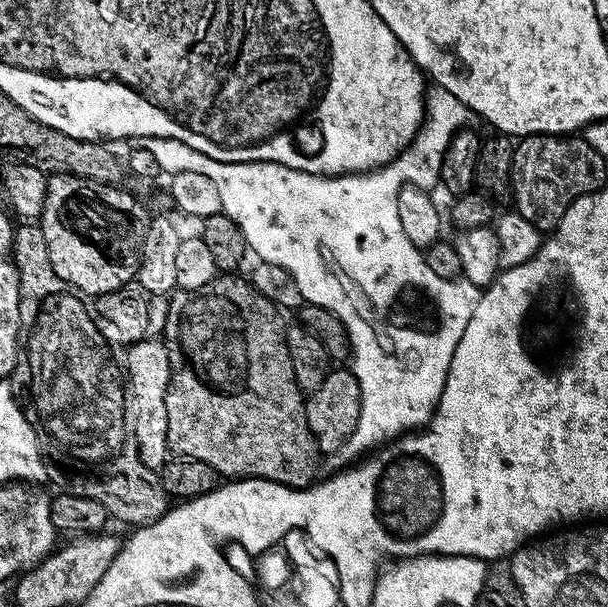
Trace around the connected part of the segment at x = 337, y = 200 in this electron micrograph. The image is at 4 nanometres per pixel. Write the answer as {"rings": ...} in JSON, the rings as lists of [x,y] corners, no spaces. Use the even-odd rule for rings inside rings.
{"rings":[[[434,86],[425,100],[426,115],[418,135],[401,156],[381,167],[380,173],[331,176],[300,172],[271,162],[221,162],[212,160],[212,156],[202,157],[206,176],[210,172],[208,180],[220,191],[222,213],[240,224],[244,240],[248,240],[258,259],[288,268],[300,288],[303,303],[328,308],[346,326],[354,362],[352,372],[360,384],[362,403],[356,428],[336,454],[342,464],[353,463],[367,452],[429,423],[444,392],[456,344],[460,344],[460,336],[464,336],[464,328],[468,328],[468,320],[472,320],[481,298],[481,287],[463,278],[442,278],[428,268],[425,253],[408,240],[397,212],[395,187],[427,184],[433,178],[435,181],[442,173],[442,153],[459,130],[471,125],[470,110],[443,86]],[[381,174],[394,184],[393,188],[382,182]]]}

